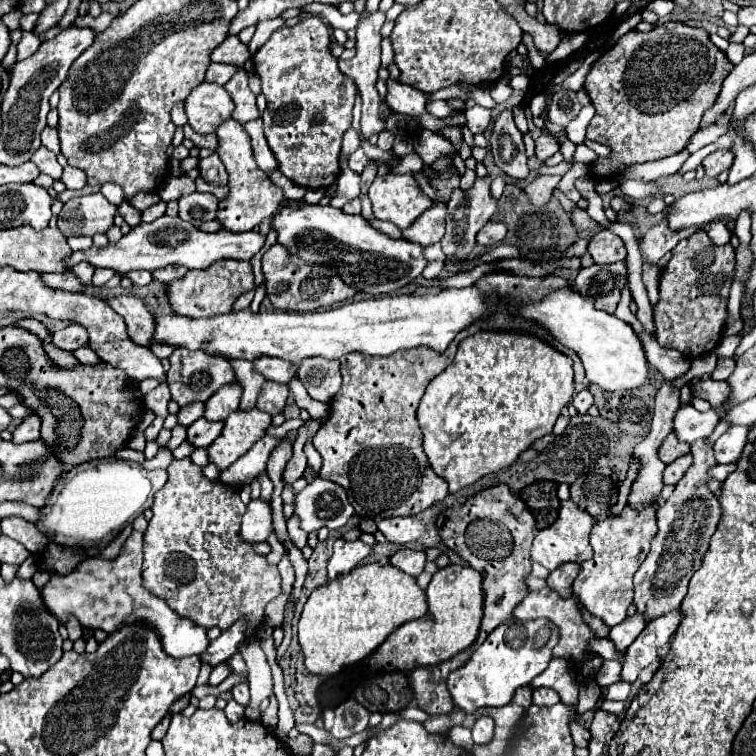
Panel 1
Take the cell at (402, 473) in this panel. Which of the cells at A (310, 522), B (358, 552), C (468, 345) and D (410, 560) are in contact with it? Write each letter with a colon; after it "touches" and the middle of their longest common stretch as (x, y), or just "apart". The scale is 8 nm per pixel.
A: touches (342, 487)
B: apart
C: touches (417, 419)
D: apart

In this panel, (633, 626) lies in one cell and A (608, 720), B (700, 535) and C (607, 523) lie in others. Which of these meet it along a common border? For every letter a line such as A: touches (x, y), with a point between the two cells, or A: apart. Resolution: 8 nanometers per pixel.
A: apart
B: touches (643, 616)
C: touches (619, 622)

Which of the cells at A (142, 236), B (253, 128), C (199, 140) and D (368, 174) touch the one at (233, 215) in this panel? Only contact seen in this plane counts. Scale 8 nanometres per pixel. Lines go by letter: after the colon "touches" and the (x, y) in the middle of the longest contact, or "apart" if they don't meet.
A: touches (236, 231)
B: touches (252, 152)
C: touches (217, 142)
D: apart

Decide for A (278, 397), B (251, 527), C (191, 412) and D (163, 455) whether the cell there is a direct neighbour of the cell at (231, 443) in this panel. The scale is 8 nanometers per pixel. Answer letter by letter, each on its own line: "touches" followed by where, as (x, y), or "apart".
A: touches (263, 411)
B: apart
C: apart
D: apart

